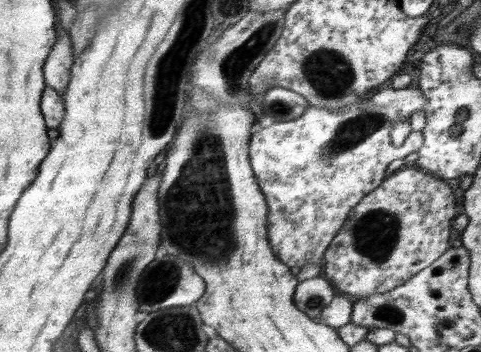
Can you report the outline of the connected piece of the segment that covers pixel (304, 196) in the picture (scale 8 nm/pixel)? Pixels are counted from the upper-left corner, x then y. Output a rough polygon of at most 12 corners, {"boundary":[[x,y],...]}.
{"boundary":[[420,88],[310,106],[253,134],[267,238],[322,262],[350,211],[422,148]]}

